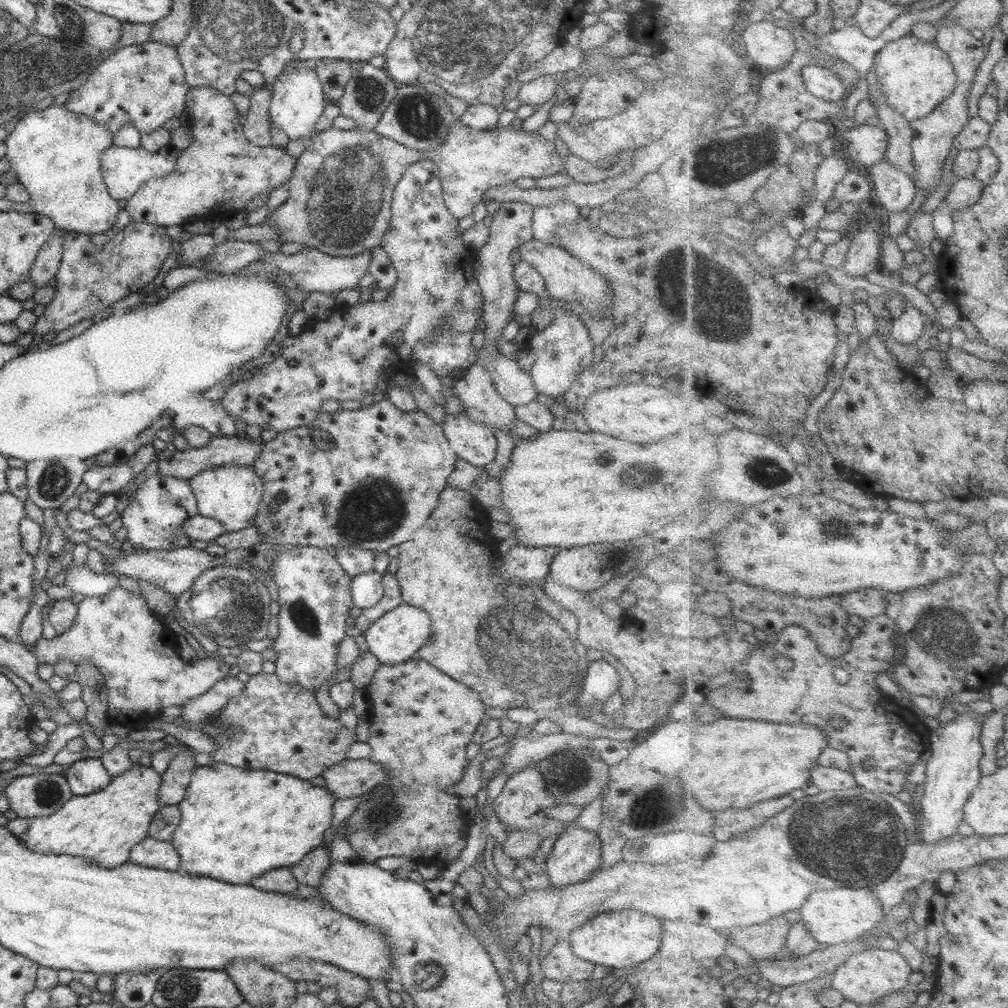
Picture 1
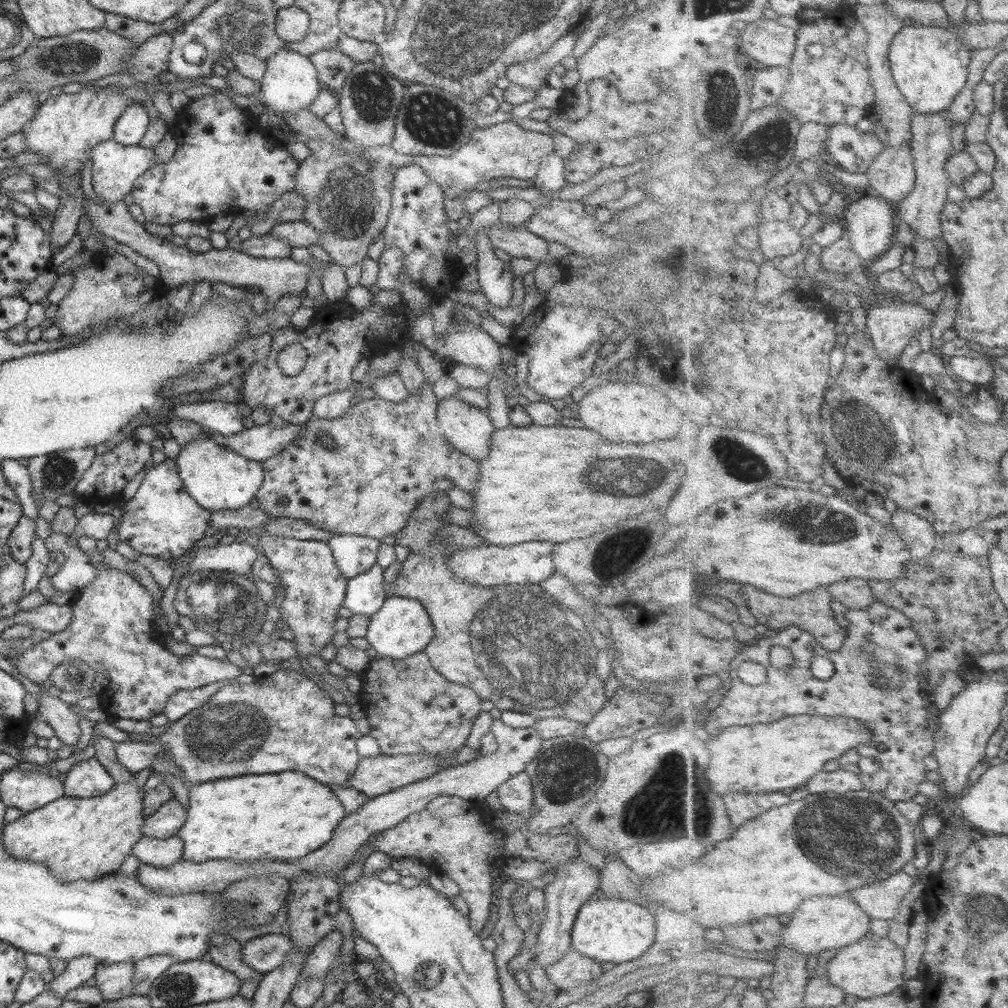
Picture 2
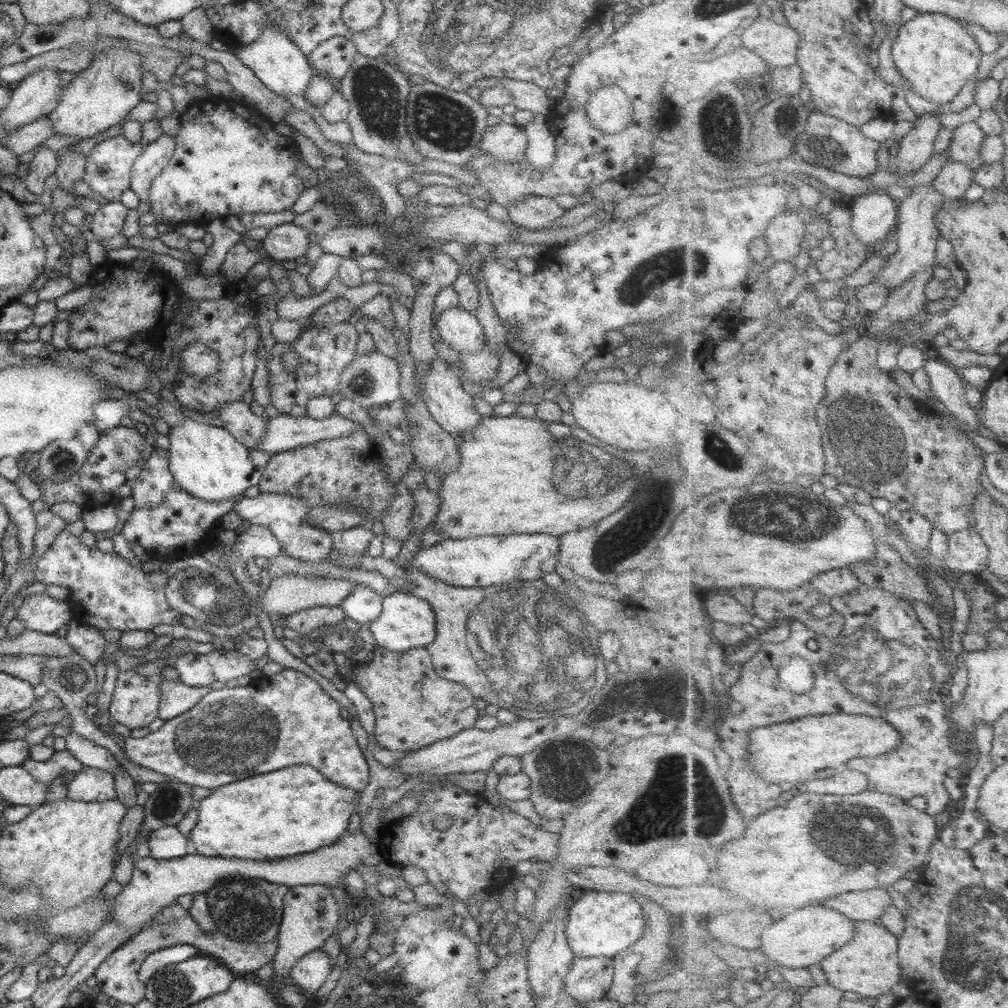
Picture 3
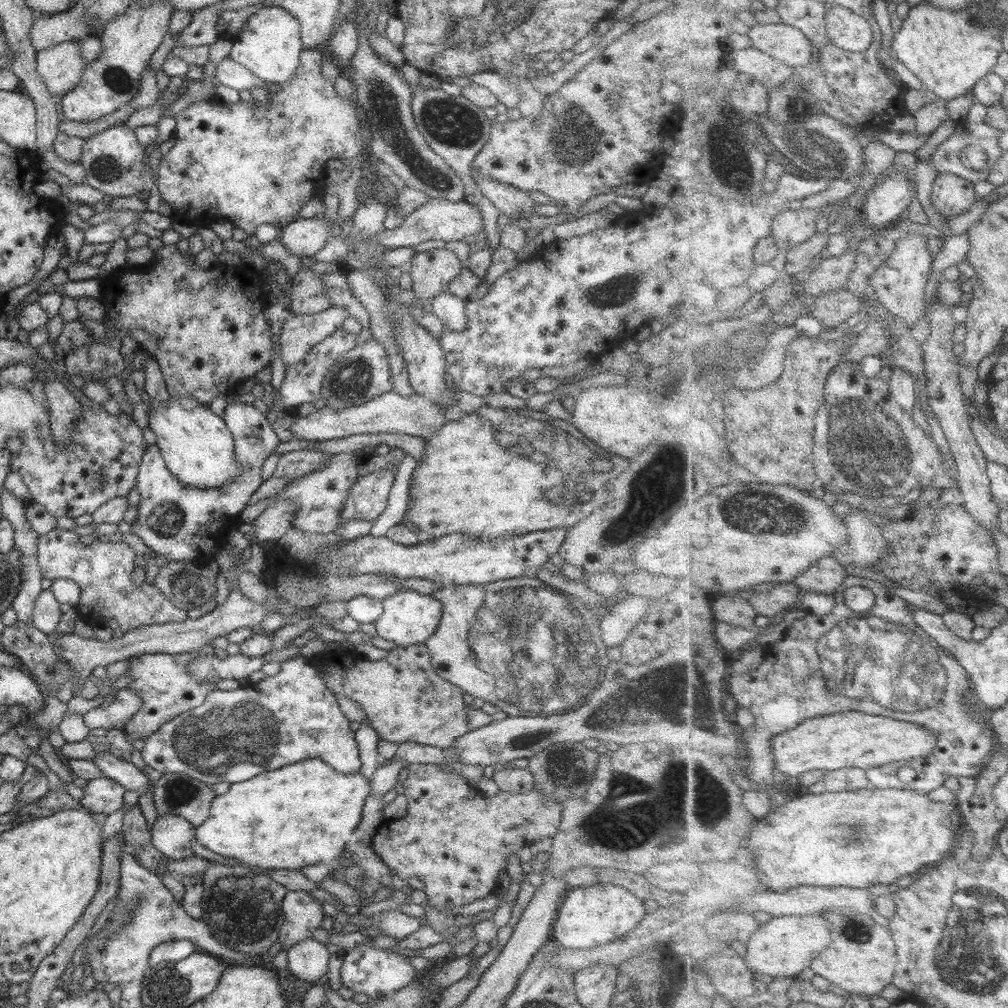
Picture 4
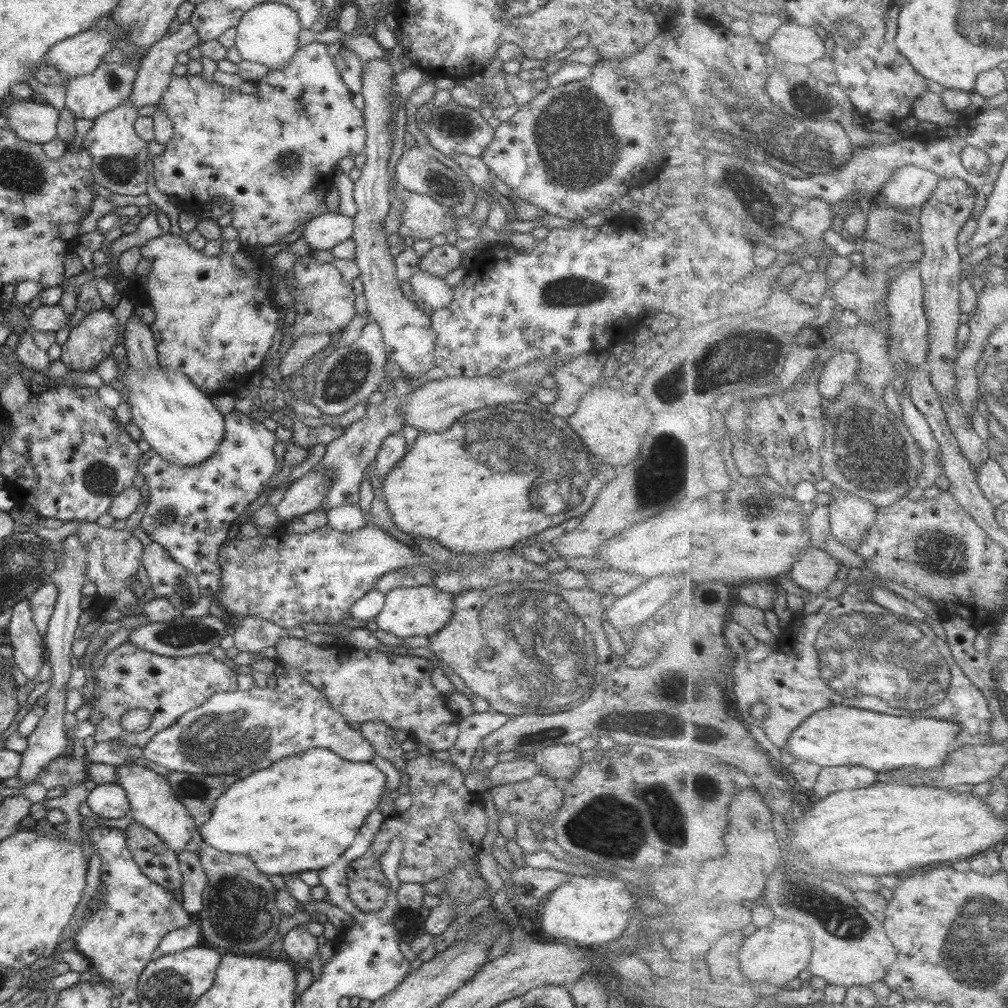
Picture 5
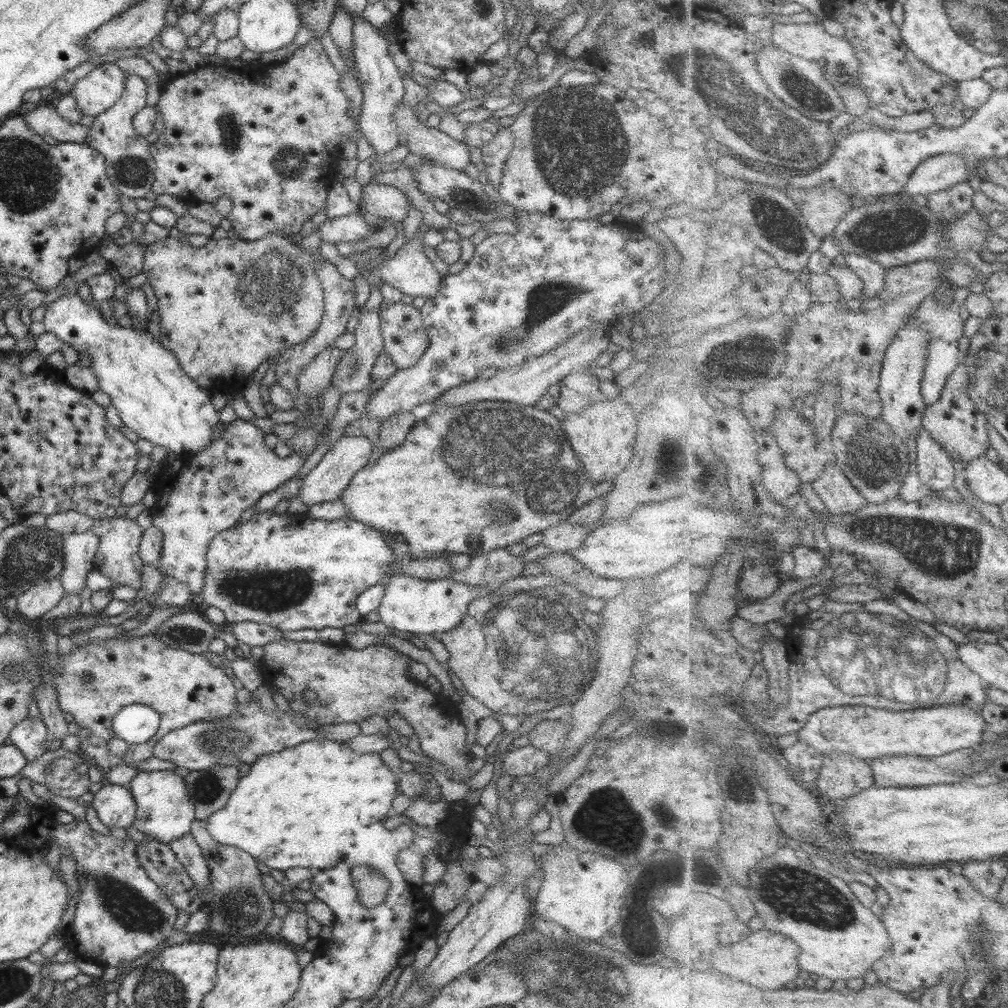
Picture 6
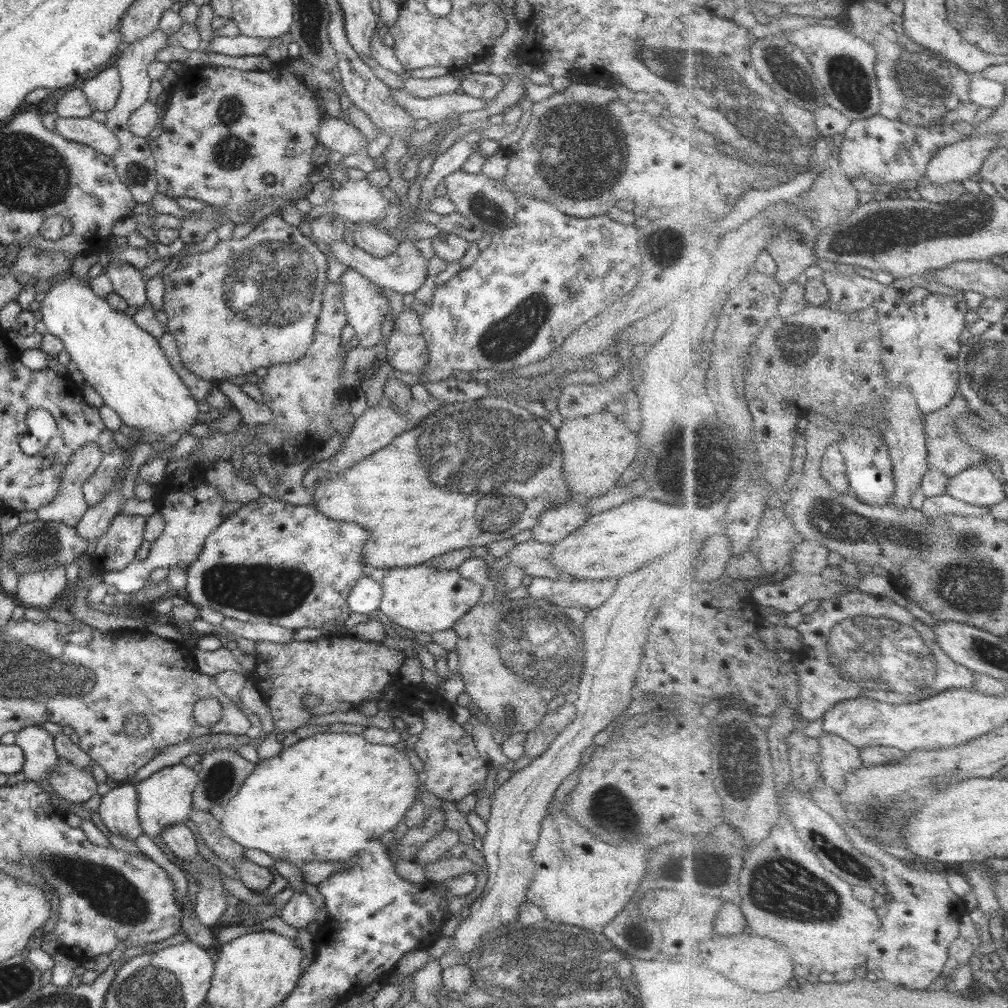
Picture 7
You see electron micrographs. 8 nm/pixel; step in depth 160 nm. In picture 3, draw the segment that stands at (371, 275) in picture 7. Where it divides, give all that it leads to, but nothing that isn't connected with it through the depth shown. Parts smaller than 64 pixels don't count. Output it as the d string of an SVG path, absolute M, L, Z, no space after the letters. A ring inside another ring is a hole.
M453 307L439 314L436 329L444 342L459 354L475 353L486 343L483 327L470 311Z

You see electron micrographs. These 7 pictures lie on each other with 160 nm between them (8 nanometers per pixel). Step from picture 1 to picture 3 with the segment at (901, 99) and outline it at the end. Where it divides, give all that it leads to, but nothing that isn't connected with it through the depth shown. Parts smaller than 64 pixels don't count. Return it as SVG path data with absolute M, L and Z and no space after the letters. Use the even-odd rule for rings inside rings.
M918 12L912 20L903 23L897 40L893 43L892 52L897 68L912 84L912 88L923 98L936 102L940 108L946 108L960 92L965 92L966 84L980 72L985 53L975 34L969 31L961 19L935 12Z

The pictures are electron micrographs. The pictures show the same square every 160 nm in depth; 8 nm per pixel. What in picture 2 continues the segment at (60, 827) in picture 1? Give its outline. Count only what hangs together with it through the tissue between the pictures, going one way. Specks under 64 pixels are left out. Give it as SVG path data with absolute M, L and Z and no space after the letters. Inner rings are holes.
M134 780L118 782L103 796L82 799L61 797L32 812L24 813L19 819L2 828L4 850L16 860L31 860L45 864L52 876L62 884L73 880L98 880L117 872L124 858L131 854L132 847L143 837L141 833L145 819L142 816L142 800L146 792Z

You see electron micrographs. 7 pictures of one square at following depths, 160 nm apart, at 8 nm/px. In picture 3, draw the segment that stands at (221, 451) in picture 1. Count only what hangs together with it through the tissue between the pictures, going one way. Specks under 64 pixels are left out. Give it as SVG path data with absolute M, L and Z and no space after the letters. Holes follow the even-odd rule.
M337 411L318 420L306 414L295 417L279 414L267 417L266 421L267 433L259 440L257 449L271 456L322 440L350 436L361 428L359 423L342 417Z

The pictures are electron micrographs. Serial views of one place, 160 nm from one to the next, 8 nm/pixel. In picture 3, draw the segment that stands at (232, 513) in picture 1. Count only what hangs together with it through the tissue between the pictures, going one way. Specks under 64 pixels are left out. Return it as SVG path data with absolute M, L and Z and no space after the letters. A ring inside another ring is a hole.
M185 417L184 422L172 425L169 428L169 454L170 454L170 472L174 480L186 491L197 499L206 502L218 503L221 500L231 499L242 495L243 492L259 484L265 468L272 456L268 452L248 450L240 441L236 440L224 427L216 427L210 422L204 420L192 420Z

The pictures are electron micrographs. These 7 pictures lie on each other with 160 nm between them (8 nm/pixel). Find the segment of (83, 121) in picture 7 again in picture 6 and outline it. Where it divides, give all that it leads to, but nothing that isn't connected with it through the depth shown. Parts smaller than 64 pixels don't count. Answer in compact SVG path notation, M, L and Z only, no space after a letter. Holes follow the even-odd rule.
M40 106L23 115L25 123L43 137L45 134L59 142L84 143L88 141L91 128L80 123L67 123L55 107Z

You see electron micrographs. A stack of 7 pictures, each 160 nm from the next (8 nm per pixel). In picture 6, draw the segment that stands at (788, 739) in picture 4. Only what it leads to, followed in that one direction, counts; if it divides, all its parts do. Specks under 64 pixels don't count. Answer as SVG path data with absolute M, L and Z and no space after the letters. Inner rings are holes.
M870 705L828 707L818 711L799 733L799 740L821 750L825 755L852 753L870 762L886 755L935 757L984 742L987 720L972 707L944 705L911 711L893 711Z

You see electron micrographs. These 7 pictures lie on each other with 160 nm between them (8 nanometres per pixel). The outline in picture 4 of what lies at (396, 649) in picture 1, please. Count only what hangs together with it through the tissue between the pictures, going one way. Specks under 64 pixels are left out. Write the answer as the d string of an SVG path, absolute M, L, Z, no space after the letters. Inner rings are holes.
M415 590L397 592L383 600L383 615L375 622L377 635L392 640L400 647L424 643L437 631L443 615L442 603L432 595L423 595Z

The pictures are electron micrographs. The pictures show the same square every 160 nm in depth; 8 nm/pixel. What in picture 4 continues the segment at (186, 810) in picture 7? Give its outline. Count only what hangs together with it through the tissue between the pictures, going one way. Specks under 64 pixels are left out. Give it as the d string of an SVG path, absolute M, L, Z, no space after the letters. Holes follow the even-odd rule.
M111 751L101 752L93 758L94 764L110 780L115 780L126 791L138 792L143 795L150 789L150 780L144 772L136 767L134 762L115 757ZM168 813L158 815L151 828L154 848L173 860L192 857L195 827L183 816Z

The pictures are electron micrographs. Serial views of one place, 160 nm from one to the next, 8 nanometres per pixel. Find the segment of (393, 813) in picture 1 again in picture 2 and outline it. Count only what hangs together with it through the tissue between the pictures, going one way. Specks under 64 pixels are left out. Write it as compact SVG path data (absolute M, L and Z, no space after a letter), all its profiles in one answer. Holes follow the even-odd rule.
M416 652L412 656L405 657L402 660L394 660L392 658L382 658L378 655L370 662L369 668L366 672L361 674L363 682L362 695L359 696L360 703L363 705L365 712L368 714L368 723L370 723L369 735L378 741L382 755L407 755L407 754L429 754L436 755L438 758L444 760L453 760L455 754L459 751L460 747L465 745L466 739L469 737L472 727L480 714L480 702L482 700L466 686L456 684L446 680L431 666L428 656L424 652ZM440 796L424 810L410 815L389 830L376 832L380 836L374 845L376 851L385 852L392 858L418 858L429 869L440 871L454 880L461 890L459 895L468 904L470 928L479 934L490 918L494 891L492 870L501 870L508 857L541 860L552 870L579 857L575 835L534 834L526 824L508 833L497 829L493 822L492 811L484 808L482 801Z

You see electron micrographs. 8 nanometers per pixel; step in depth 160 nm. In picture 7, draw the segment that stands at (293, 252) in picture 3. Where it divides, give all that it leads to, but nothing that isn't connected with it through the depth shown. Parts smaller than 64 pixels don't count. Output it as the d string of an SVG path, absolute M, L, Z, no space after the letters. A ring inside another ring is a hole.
M360 224L360 228L355 230L352 237L358 248L362 248L374 257L385 258L398 249L399 242L394 238L390 238L386 229L364 227L364 224Z

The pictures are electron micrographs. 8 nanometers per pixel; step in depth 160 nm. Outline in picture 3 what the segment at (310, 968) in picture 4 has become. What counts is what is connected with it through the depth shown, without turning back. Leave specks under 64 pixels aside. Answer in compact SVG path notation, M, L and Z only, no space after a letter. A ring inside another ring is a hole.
M322 948L312 949L292 966L289 972L290 982L300 991L311 992L314 996L314 993L326 982L331 969L331 958L328 953Z

